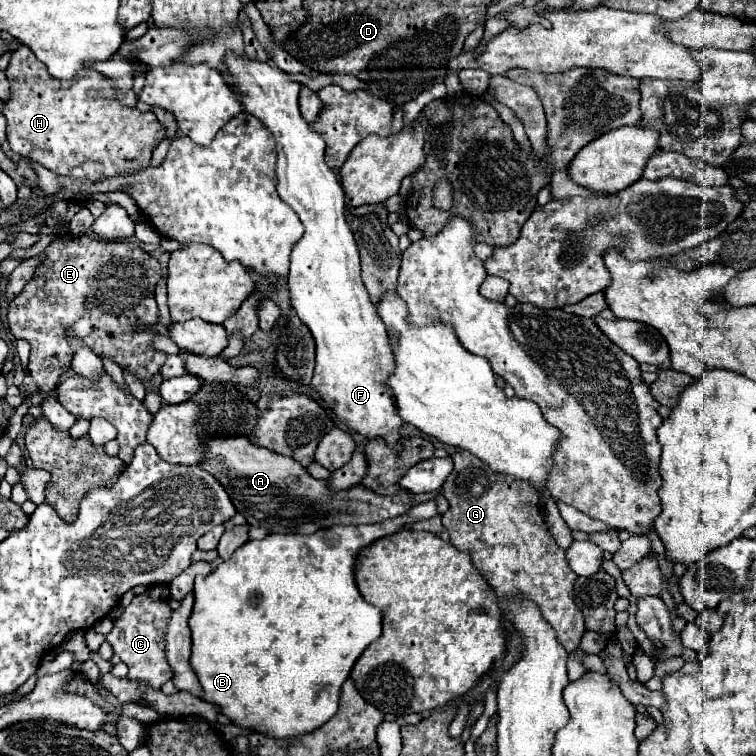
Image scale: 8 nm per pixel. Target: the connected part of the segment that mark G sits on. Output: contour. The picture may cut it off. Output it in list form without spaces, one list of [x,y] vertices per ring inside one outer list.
[[[464,450],[452,454],[452,458],[454,470],[442,486],[442,494],[450,502],[450,510],[442,514],[442,524],[450,534],[450,542],[458,550],[470,552],[474,566],[494,588],[502,612],[506,610],[504,602],[508,596],[530,596],[540,606],[544,620],[556,630],[558,642],[566,652],[574,652],[586,630],[582,612],[572,598],[576,574],[566,562],[566,552],[548,532],[538,492],[532,484],[492,472],[488,464]]]

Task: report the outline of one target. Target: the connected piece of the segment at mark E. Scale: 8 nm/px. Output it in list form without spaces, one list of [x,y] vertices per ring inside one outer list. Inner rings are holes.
[[[60,230],[60,234],[46,248],[44,258],[40,266],[36,268],[34,276],[28,280],[24,290],[10,302],[8,326],[16,340],[22,338],[32,348],[28,372],[34,378],[34,382],[42,388],[42,393],[46,394],[42,401],[44,418],[48,418],[56,428],[70,430],[76,421],[76,418],[51,396],[60,374],[72,368],[70,362],[72,362],[73,350],[67,341],[66,330],[68,328],[76,332],[76,336],[80,336],[84,346],[92,348],[96,356],[114,360],[120,368],[128,370],[132,376],[136,376],[142,382],[150,380],[154,374],[160,372],[160,368],[164,366],[168,358],[166,352],[160,352],[152,346],[152,336],[154,336],[152,326],[158,324],[158,306],[156,306],[152,288],[156,286],[160,278],[162,278],[162,270],[160,270],[158,260],[140,248],[124,250],[124,242],[96,240],[86,234],[74,238],[70,232]]]

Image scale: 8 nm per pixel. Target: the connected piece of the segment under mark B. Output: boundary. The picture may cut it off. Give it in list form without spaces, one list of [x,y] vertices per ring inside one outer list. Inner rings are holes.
[[[426,500],[422,504],[416,504],[408,514],[400,518],[392,518],[380,524],[372,526],[336,526],[336,528],[324,528],[318,530],[316,534],[270,534],[264,540],[250,540],[244,546],[240,546],[226,562],[222,562],[216,570],[212,570],[210,576],[196,576],[194,584],[194,608],[190,614],[190,630],[192,630],[192,656],[190,656],[190,666],[198,676],[198,682],[202,686],[202,700],[214,704],[220,708],[224,716],[228,716],[236,726],[248,728],[272,738],[290,738],[290,736],[302,736],[308,734],[320,724],[328,722],[336,710],[338,710],[338,696],[344,680],[350,676],[350,670],[358,656],[364,652],[368,644],[380,638],[382,634],[382,612],[376,606],[370,606],[358,592],[356,582],[354,582],[354,562],[356,562],[356,552],[360,548],[366,548],[370,542],[384,538],[388,534],[394,534],[408,524],[428,520],[438,514],[436,502]]]

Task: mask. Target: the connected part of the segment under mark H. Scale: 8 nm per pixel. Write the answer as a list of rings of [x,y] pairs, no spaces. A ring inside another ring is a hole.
[[[20,46],[14,50],[12,60],[6,68],[6,76],[10,82],[10,98],[4,102],[2,114],[6,116],[6,138],[10,148],[30,158],[32,162],[38,162],[40,166],[52,170],[60,176],[70,176],[76,180],[104,180],[112,176],[130,176],[132,172],[144,170],[144,166],[150,164],[152,148],[156,142],[160,142],[166,134],[164,126],[158,122],[158,118],[148,112],[140,112],[134,108],[126,108],[116,100],[116,92],[112,88],[112,82],[104,78],[95,70],[87,70],[83,77],[83,85],[62,88],[44,68],[42,62],[32,56],[32,52],[26,46]]]

